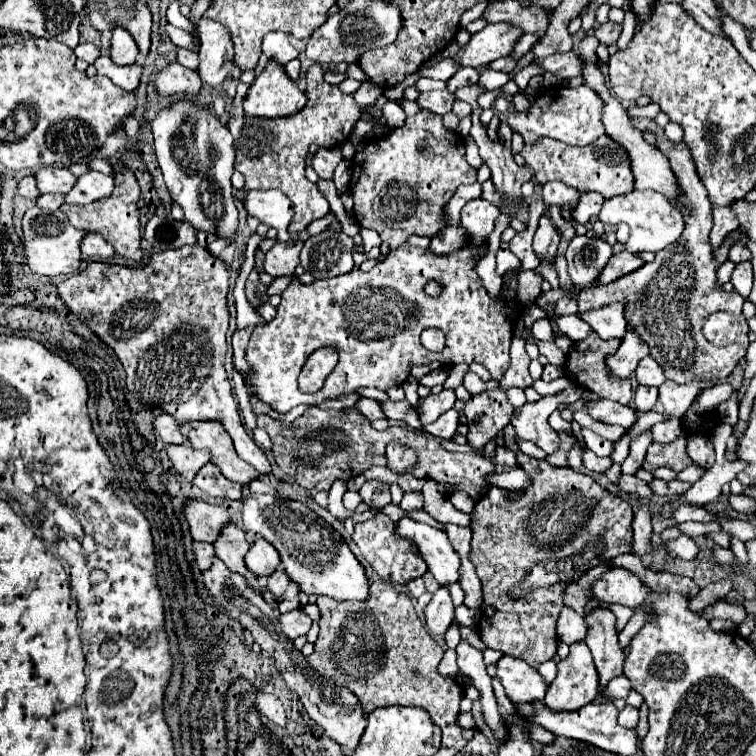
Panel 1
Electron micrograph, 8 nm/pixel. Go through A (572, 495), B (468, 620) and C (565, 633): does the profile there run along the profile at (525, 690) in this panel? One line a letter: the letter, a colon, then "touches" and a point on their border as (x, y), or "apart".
A: touches (521, 659)
B: apart
C: apart

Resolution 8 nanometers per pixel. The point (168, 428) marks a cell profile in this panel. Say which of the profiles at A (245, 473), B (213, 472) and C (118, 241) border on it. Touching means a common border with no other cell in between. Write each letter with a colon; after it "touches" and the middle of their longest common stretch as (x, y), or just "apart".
A: touches (183, 434)
B: apart
C: apart

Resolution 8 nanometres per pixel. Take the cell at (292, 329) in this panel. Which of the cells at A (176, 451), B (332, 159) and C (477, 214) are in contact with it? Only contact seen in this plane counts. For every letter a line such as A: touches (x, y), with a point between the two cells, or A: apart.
A: apart
B: apart
C: touches (478, 246)

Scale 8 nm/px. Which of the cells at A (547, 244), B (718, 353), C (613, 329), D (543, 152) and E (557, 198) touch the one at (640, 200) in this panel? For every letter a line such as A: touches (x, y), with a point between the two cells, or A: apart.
A: apart
B: touches (680, 235)
C: apart
D: touches (620, 194)
E: apart

